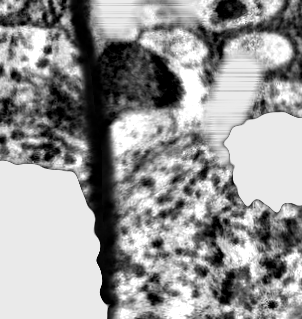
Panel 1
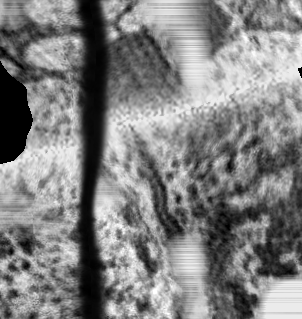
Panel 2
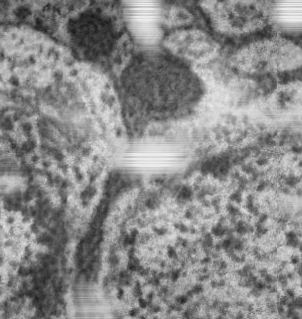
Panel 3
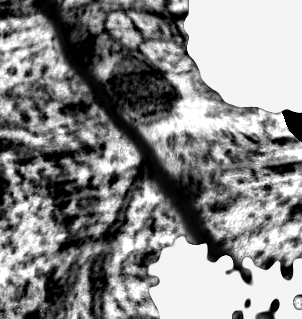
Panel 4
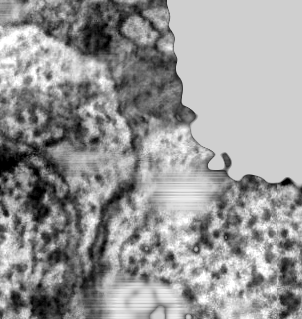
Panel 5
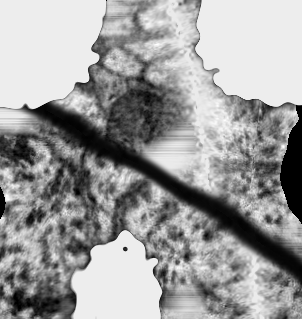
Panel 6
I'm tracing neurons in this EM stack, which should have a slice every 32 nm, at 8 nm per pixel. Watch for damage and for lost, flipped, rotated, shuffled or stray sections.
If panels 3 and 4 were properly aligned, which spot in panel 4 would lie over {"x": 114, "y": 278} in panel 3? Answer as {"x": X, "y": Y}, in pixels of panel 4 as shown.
{"x": 128, "y": 258}

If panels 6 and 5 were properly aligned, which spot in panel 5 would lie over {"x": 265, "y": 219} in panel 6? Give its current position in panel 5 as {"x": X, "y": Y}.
{"x": 290, "y": 211}

